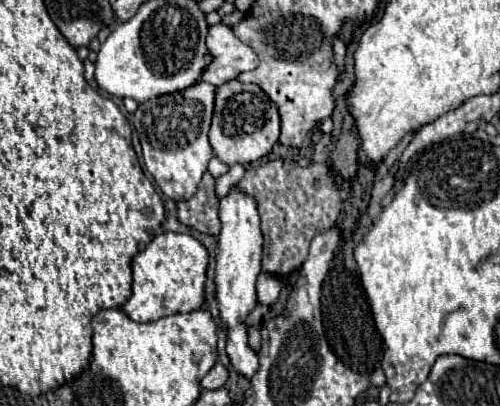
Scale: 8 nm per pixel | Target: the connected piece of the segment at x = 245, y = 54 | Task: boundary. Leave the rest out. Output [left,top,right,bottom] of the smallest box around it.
[202,23,258,85]

